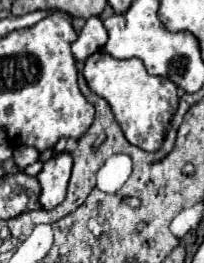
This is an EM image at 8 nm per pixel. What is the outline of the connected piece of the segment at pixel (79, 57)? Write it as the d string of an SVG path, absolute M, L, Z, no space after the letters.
M90 17L86 25L80 29L78 39L72 43L72 55L76 61L84 61L92 53L100 51L108 39L108 33L102 25L100 17Z

